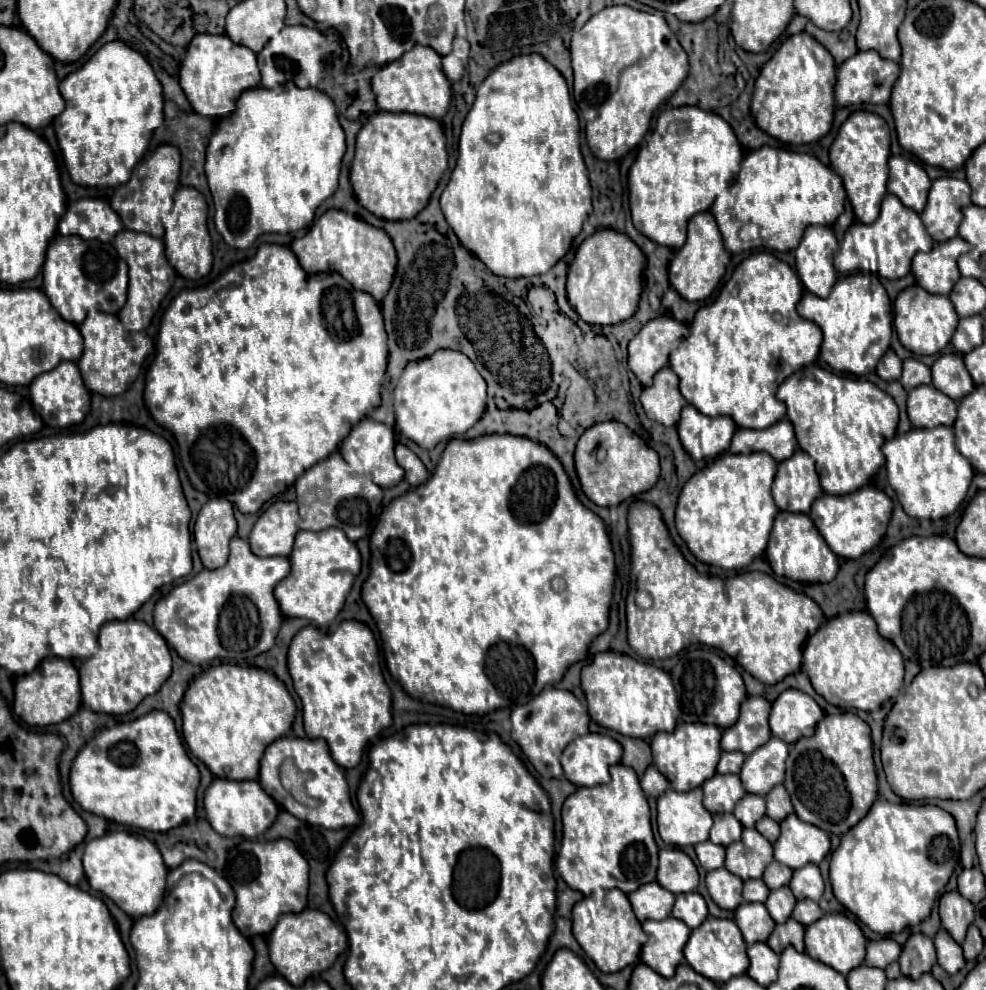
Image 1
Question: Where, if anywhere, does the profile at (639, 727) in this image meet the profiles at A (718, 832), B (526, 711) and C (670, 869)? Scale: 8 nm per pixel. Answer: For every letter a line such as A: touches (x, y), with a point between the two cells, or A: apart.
A: apart
B: touches (587, 710)
C: apart

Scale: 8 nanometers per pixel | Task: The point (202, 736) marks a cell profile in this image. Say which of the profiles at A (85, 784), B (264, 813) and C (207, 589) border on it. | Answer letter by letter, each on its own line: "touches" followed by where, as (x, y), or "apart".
A: touches (185, 745)
B: touches (234, 778)
C: touches (234, 662)

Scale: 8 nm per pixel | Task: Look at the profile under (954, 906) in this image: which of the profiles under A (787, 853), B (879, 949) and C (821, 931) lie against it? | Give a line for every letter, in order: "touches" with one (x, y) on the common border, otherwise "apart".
A: apart
B: apart
C: apart

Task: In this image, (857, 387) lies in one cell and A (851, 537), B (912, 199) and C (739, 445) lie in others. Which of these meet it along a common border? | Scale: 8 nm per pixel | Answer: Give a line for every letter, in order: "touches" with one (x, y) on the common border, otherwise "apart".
A: touches (846, 492)
B: apart
C: touches (793, 430)

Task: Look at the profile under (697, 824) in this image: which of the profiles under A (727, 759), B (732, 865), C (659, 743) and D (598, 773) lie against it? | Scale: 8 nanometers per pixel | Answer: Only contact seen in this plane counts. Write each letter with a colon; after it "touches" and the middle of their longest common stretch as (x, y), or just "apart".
A: apart
B: apart
C: touches (683, 791)
D: apart

